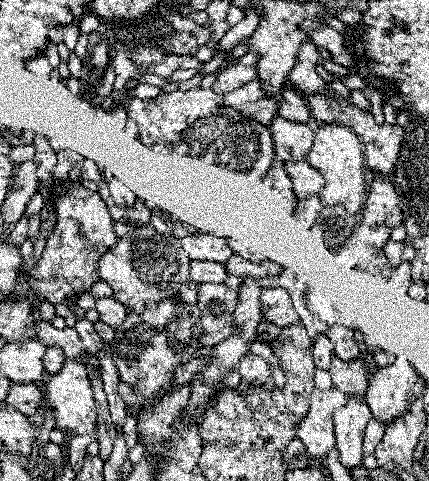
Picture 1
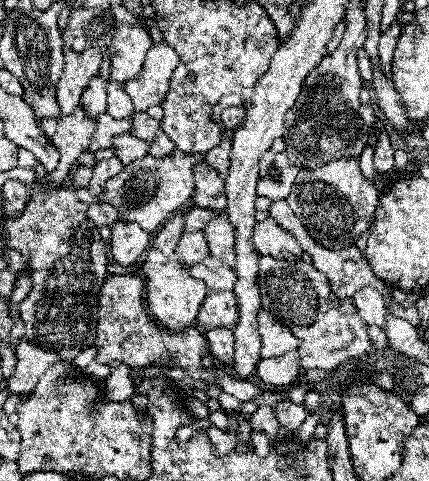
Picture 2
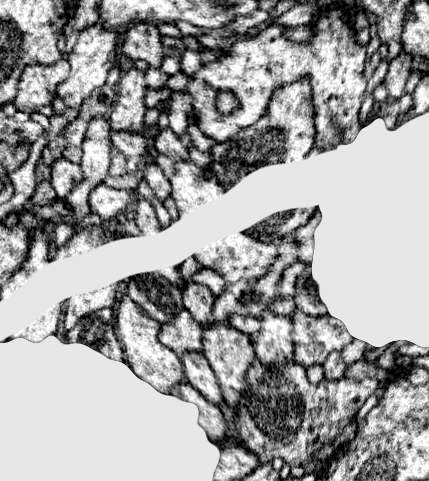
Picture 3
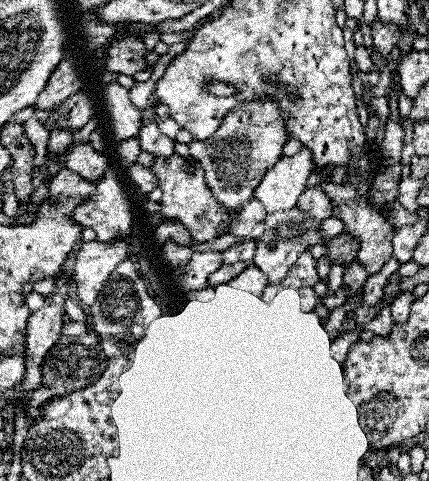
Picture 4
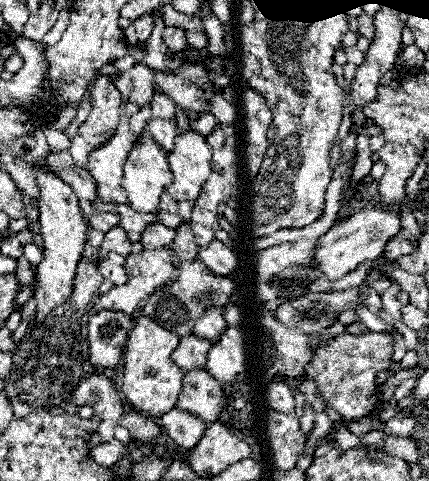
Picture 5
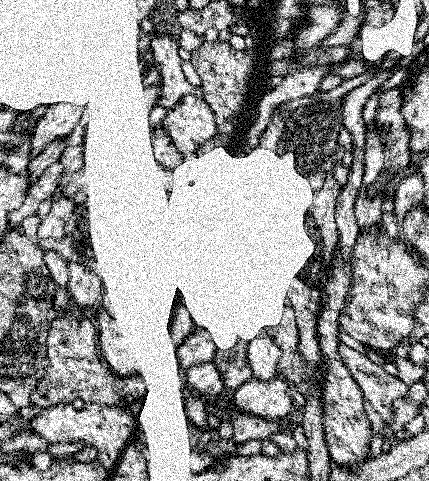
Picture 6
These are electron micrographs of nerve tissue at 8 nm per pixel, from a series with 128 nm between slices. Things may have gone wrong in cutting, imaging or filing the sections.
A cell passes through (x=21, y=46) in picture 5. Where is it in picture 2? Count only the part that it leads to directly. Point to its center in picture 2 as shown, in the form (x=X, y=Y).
(x=32, y=47)

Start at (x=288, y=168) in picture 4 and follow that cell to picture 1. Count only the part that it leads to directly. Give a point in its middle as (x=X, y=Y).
(x=71, y=396)

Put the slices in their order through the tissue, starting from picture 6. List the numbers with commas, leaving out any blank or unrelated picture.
6, 2, 1, 5, 3, 4

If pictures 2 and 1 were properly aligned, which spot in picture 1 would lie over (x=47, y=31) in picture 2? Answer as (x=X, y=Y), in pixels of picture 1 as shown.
(x=424, y=475)

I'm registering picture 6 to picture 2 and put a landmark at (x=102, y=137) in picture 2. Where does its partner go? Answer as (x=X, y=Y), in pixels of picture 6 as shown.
(x=61, y=179)

